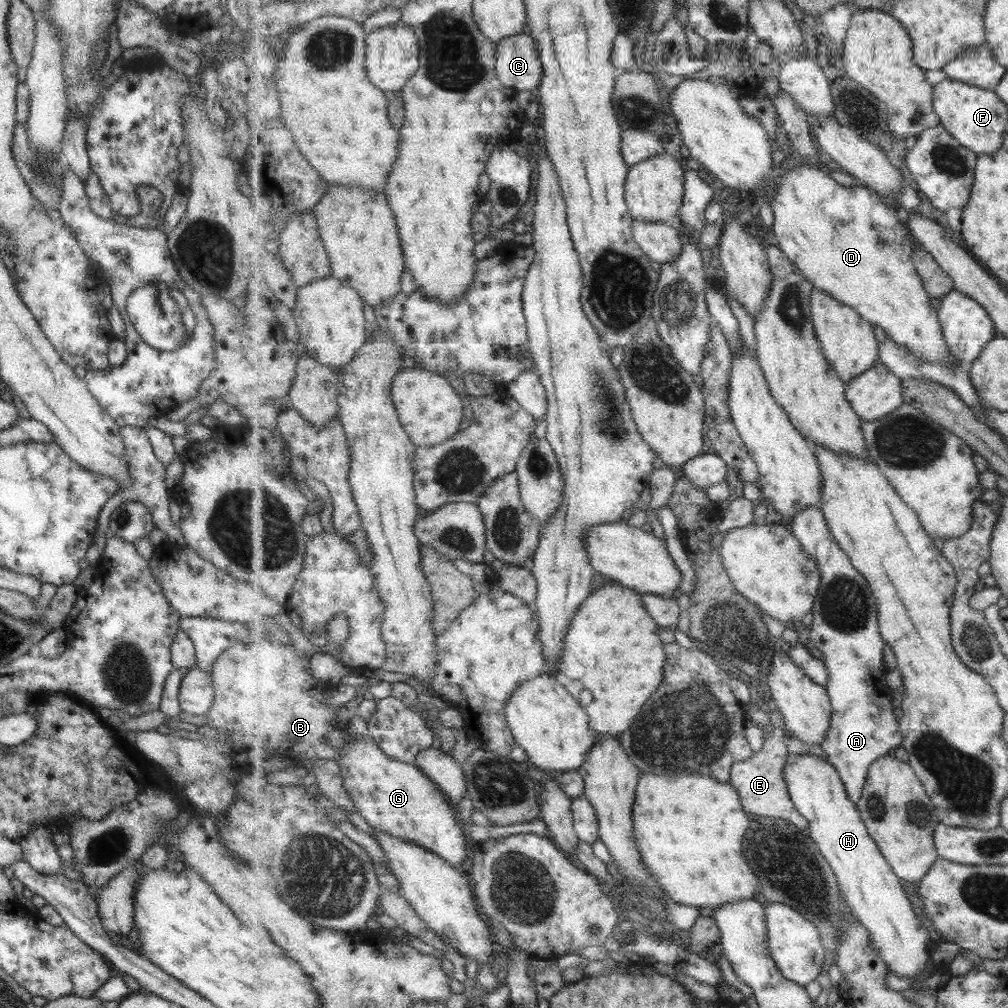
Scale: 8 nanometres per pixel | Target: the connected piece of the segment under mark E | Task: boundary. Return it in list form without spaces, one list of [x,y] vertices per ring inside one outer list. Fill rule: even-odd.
[[[779,728],[769,729],[763,750],[756,751],[754,756],[745,762],[736,762],[732,768],[731,784],[742,798],[743,808],[753,817],[768,817],[769,820],[783,820],[807,828],[809,821],[801,814],[792,801],[784,770],[788,758],[793,756],[787,750],[788,732]]]

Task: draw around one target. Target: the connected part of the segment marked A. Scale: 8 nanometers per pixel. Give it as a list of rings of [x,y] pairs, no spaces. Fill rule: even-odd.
[[[820,507],[805,508],[788,524],[790,532],[818,562],[821,587],[812,610],[809,639],[823,654],[830,672],[826,689],[832,704],[831,728],[820,748],[835,765],[849,799],[862,800],[868,772],[876,758],[888,755],[904,742],[900,721],[895,716],[891,688],[885,678],[885,639],[879,626],[877,597],[869,581],[855,569],[849,555],[839,547]]]

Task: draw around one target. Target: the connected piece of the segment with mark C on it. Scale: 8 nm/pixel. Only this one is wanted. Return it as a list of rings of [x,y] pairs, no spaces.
[[[528,32],[503,38],[497,46],[496,71],[503,85],[518,91],[538,89],[544,75],[539,44]]]

